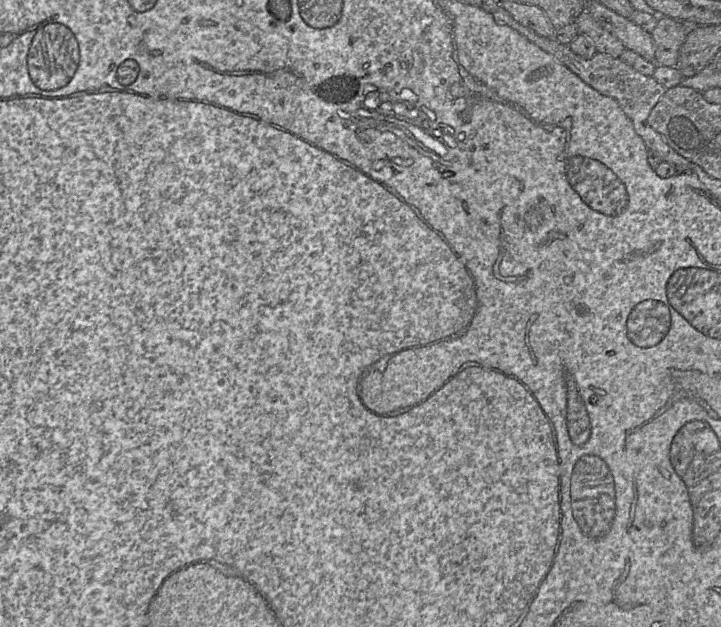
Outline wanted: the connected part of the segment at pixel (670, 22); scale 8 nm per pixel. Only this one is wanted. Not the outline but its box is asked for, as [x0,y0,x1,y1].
[651,17,691,67]

